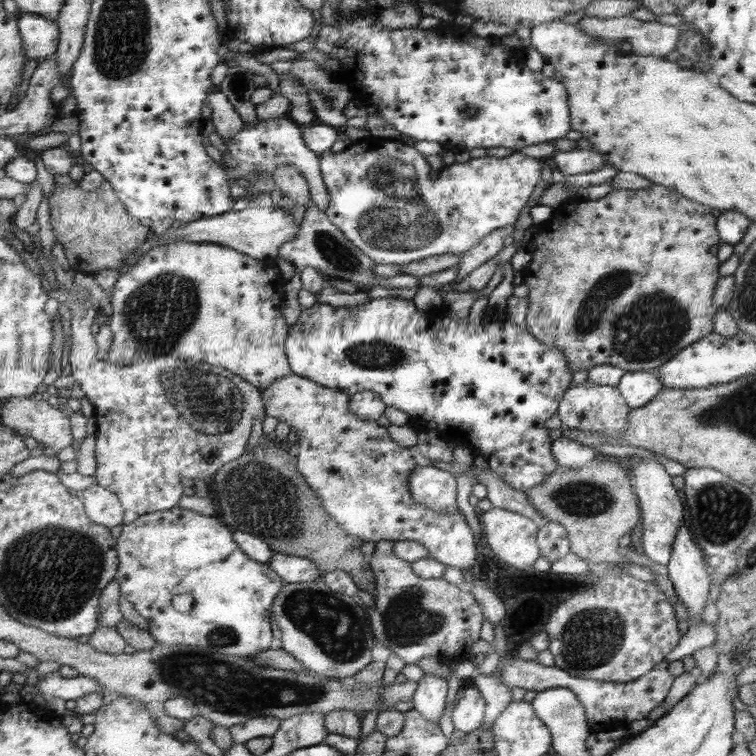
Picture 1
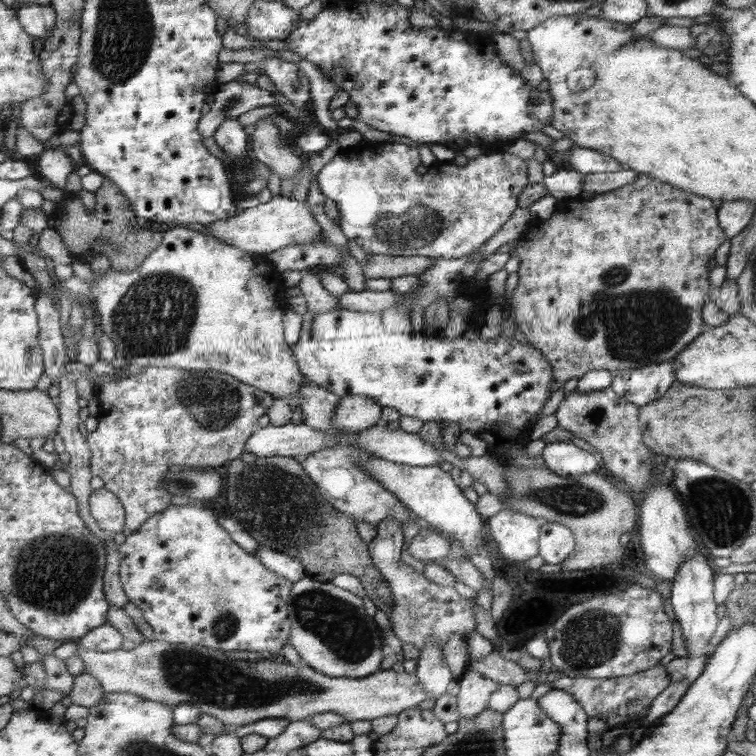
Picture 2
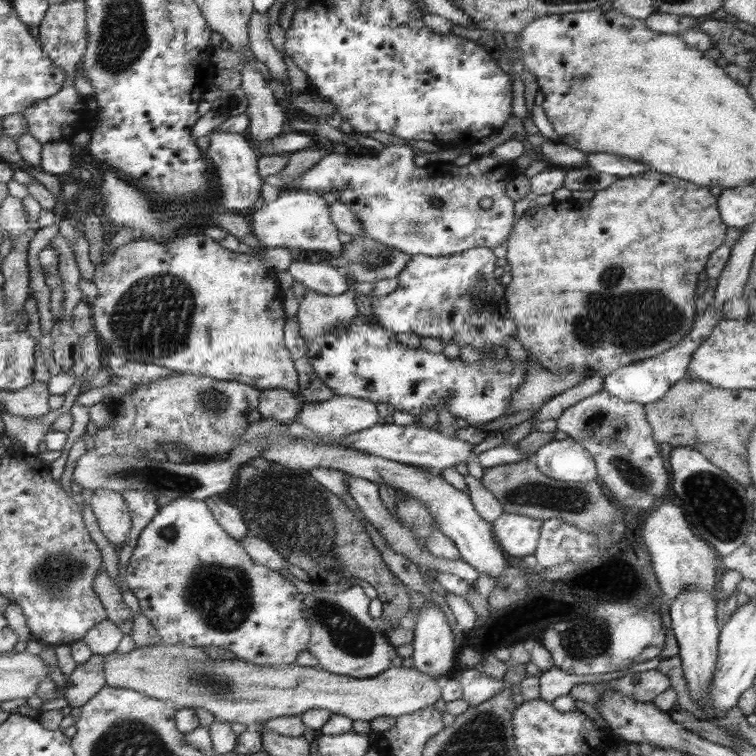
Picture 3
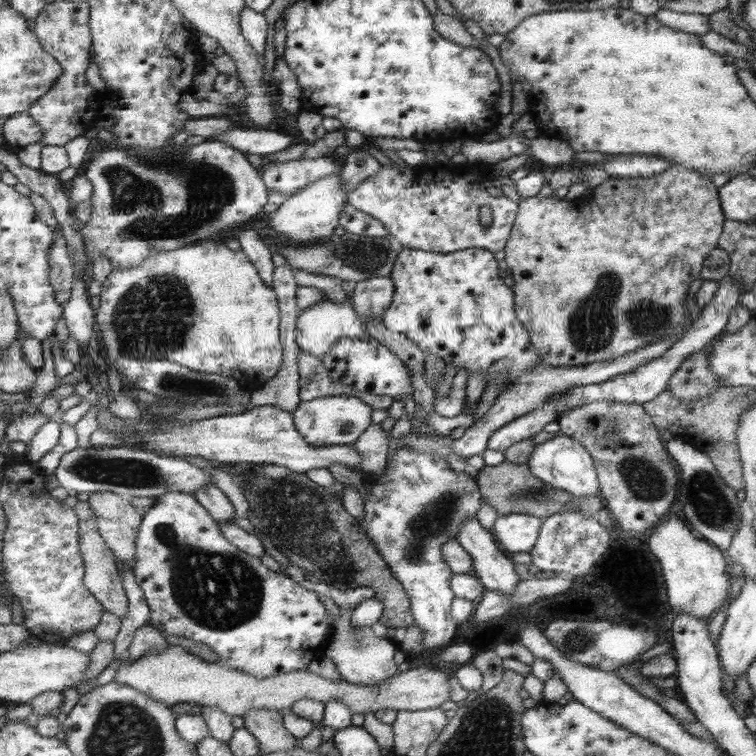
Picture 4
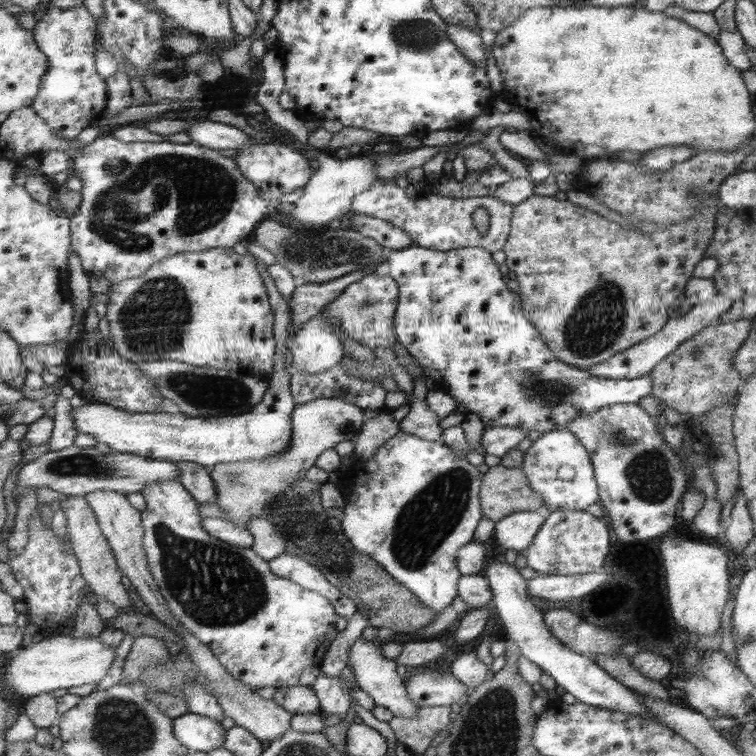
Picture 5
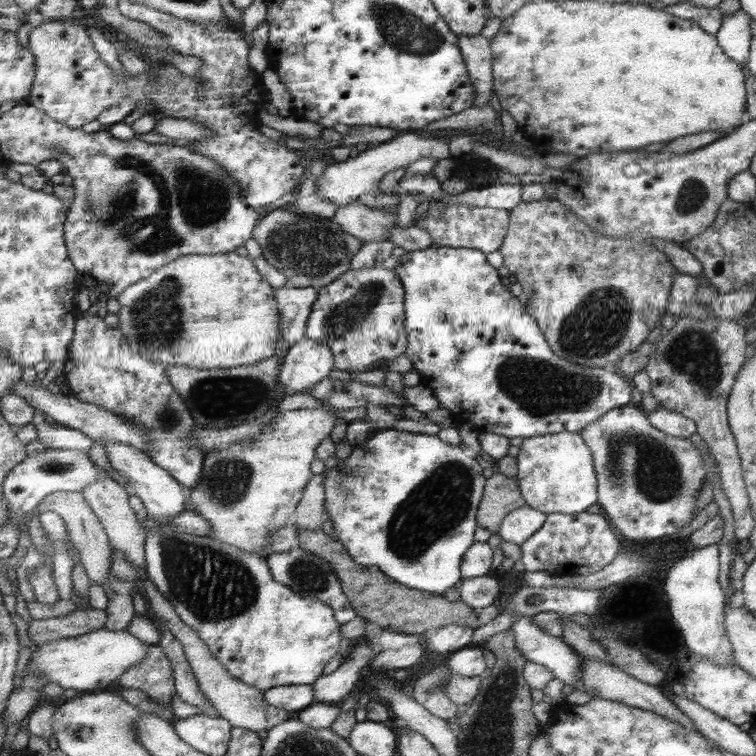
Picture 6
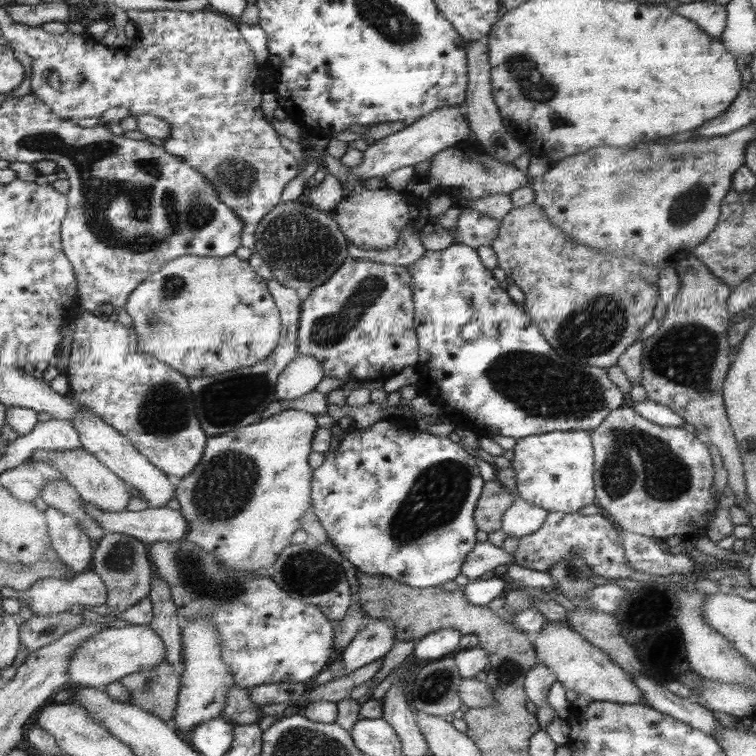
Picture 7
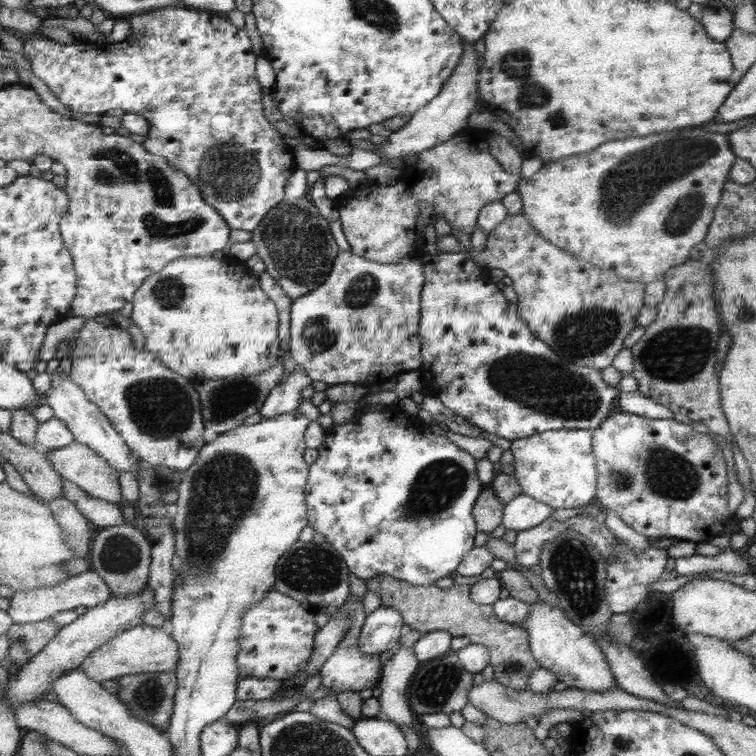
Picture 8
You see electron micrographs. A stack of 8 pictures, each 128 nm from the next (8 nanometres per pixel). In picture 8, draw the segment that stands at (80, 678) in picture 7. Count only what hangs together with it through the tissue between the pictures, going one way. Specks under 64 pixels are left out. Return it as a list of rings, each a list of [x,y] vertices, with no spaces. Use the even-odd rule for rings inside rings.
[[[142,623],[135,628],[129,628],[129,631],[121,632],[121,635],[115,636],[104,646],[97,648],[89,654],[88,658],[85,658],[84,662],[81,662],[79,670],[87,678],[99,683],[123,675],[164,673],[176,670],[179,660],[179,646],[176,642],[169,638],[161,628],[153,628]]]

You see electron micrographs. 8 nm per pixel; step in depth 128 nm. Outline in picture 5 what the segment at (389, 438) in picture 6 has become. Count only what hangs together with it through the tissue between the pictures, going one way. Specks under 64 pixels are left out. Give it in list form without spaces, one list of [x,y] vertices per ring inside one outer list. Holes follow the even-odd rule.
[[[399,431],[383,442],[369,460],[365,460],[361,476],[349,472],[338,475],[347,486],[347,492],[343,492],[345,506],[340,515],[340,530],[348,538],[354,552],[375,560],[389,577],[404,585],[421,604],[439,614],[453,600],[457,583],[460,582],[456,552],[474,541],[477,524],[485,519],[479,496],[481,483],[484,482],[483,471],[484,467],[470,464],[465,457],[457,458],[449,444]]]

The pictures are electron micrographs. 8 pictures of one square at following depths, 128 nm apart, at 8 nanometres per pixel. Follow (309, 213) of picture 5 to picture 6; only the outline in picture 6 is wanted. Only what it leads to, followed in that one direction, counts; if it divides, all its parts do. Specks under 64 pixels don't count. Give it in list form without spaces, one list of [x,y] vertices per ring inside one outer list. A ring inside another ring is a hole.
[[[403,131],[392,140],[380,143],[371,150],[360,152],[355,158],[348,158],[345,161],[331,160],[325,154],[322,156],[325,169],[315,180],[314,192],[321,198],[333,202],[335,206],[345,206],[351,204],[353,200],[359,199],[368,190],[378,186],[381,179],[397,168],[407,167],[411,162],[415,162],[423,157],[435,158],[438,160],[450,157],[447,140],[420,135],[413,131]]]

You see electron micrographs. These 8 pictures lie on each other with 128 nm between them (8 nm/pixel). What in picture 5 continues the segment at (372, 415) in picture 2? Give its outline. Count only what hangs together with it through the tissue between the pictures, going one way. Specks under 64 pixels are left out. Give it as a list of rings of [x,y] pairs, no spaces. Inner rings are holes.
[[[319,397],[303,404],[295,404],[291,412],[291,436],[283,452],[257,460],[237,460],[213,464],[208,468],[216,491],[216,504],[229,517],[227,522],[240,528],[246,527],[250,516],[261,518],[272,506],[273,500],[284,496],[295,482],[305,478],[305,471],[314,465],[317,456],[333,448],[341,440],[350,440],[363,424],[363,411],[349,402],[335,397]]]

